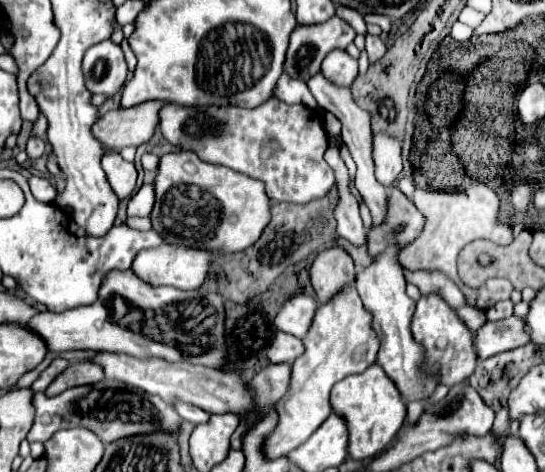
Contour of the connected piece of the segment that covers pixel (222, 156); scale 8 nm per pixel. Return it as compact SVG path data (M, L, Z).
M278 98L254 110L238 106L210 106L200 110L166 104L160 110L160 132L170 144L196 152L204 162L228 166L262 180L270 200L308 204L326 196L334 186L334 172L324 160L328 134L322 128L320 114L304 104L292 106Z

